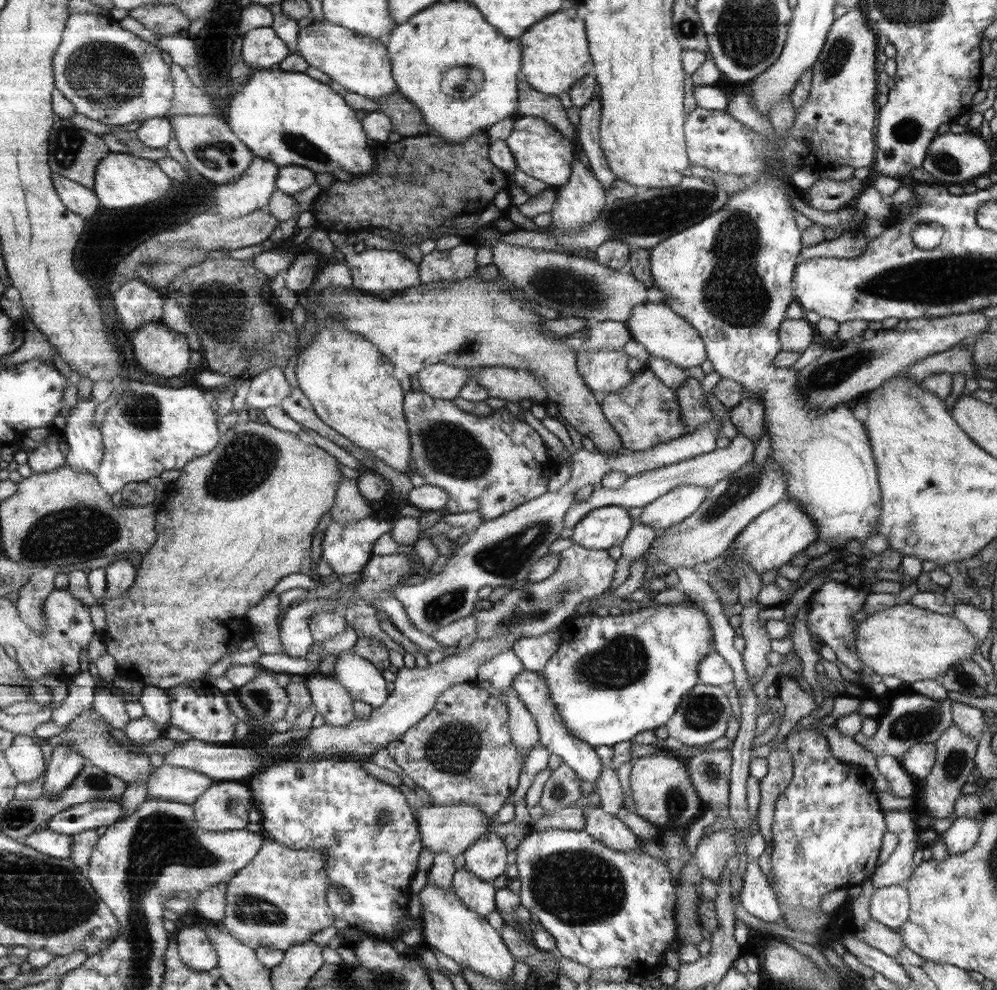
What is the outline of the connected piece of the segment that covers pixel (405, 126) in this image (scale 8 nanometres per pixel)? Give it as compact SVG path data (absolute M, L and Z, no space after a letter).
M394 92L374 101L380 104L380 111L390 118L393 124L392 131L402 137L415 137L432 132L420 109L402 93Z

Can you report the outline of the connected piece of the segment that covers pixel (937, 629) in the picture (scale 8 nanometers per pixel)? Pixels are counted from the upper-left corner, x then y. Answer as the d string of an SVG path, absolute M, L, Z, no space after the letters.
M906 602L868 614L866 620L858 622L856 644L864 668L869 667L880 676L896 676L910 684L918 680L938 680L952 665L971 660L980 645L954 615L932 612Z

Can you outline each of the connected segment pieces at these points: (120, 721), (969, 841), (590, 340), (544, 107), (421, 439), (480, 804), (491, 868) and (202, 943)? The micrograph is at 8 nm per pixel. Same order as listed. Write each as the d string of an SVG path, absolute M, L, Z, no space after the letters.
M97 688L93 698L93 709L105 720L109 726L125 730L131 721L124 707L125 702L107 688Z
M958 817L948 830L940 834L950 855L970 850L978 840L981 825L975 818Z
M615 320L590 321L588 325L586 344L582 348L587 351L597 351L601 348L624 348L631 339L630 330L625 322Z
M520 78L520 95L517 115L536 116L548 120L559 129L568 140L577 142L576 126L568 119L566 109L557 96L544 94L532 88L526 80Z
M410 390L403 404L403 411L408 432L413 437L411 457L416 469L411 474L424 476L428 484L442 487L450 494L449 503L443 509L447 514L476 511L483 521L500 518L548 491L548 478L560 468L556 460L548 458L538 432L526 422L518 420L506 408L494 409L490 417L480 417L460 410L452 400L440 400L421 391Z
M472 682L455 684L438 697L435 707L424 719L390 743L387 749L417 786L432 796L432 801L426 805L471 804L486 816L495 816L506 798L514 794L518 774L522 772L521 754L513 743L509 718L508 705L490 696L486 689L472 686Z
M489 832L468 847L464 853L464 868L484 882L493 882L506 870L506 842L499 834Z
M200 926L182 928L174 936L184 964L196 971L214 972L219 964L219 955Z

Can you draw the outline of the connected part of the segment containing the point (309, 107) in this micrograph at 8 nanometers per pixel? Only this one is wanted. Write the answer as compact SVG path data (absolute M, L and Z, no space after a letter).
M275 67L268 70L254 68L247 82L234 86L229 94L225 120L235 135L256 157L271 160L280 167L298 165L312 169L312 172L330 172L342 168L353 176L371 174L375 170L377 154L373 146L368 145L368 136L356 118L354 108L350 108L342 96L332 92L326 83L318 82L302 72L290 72Z

